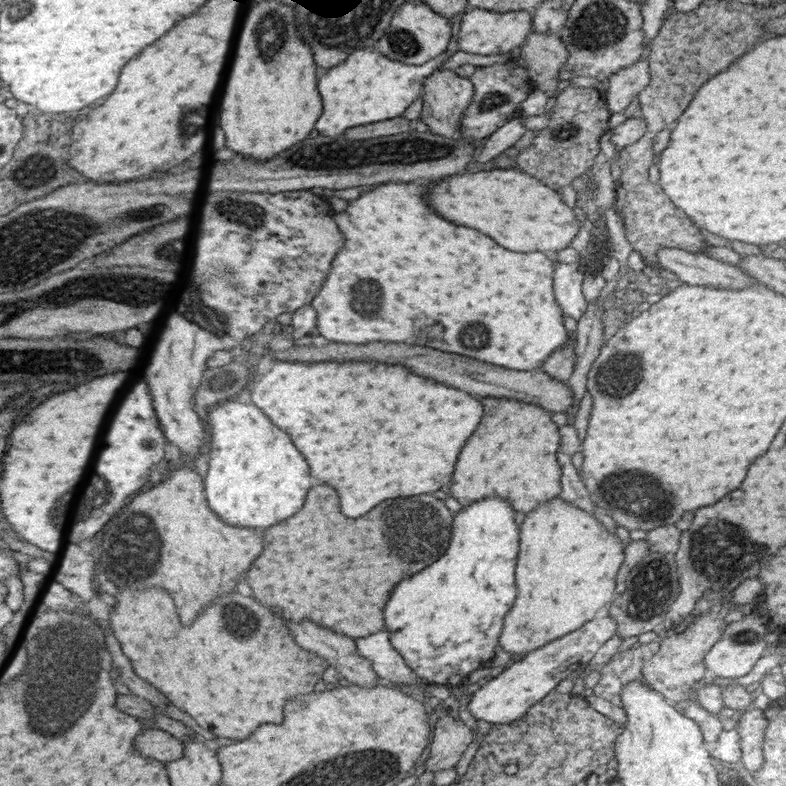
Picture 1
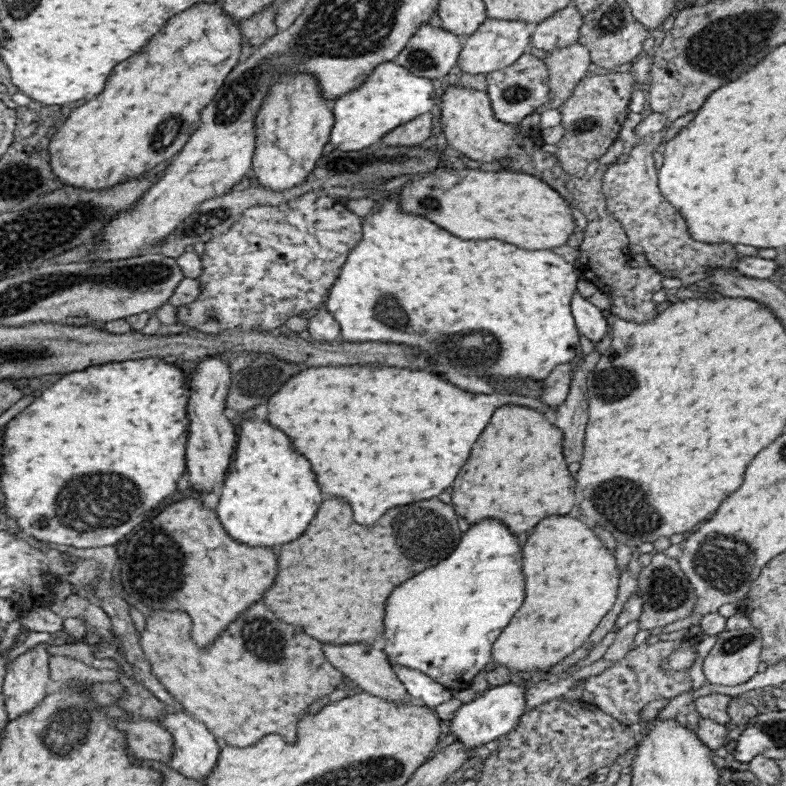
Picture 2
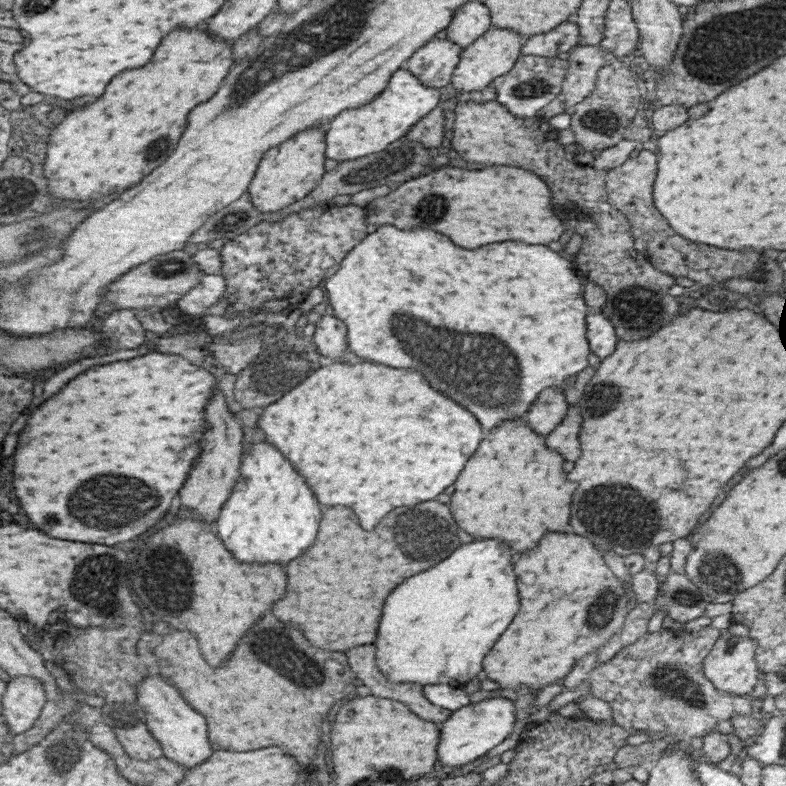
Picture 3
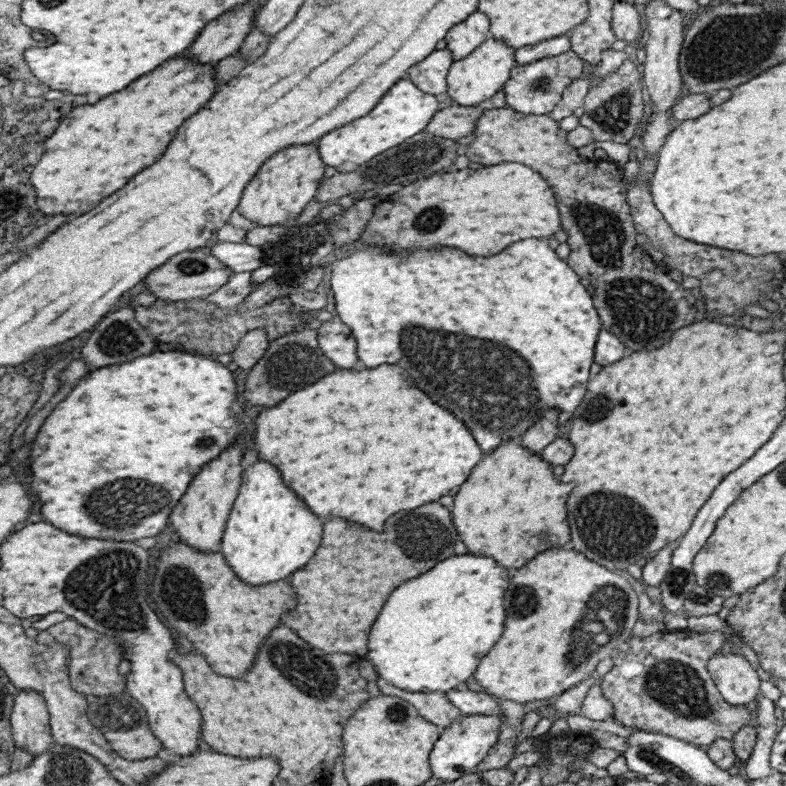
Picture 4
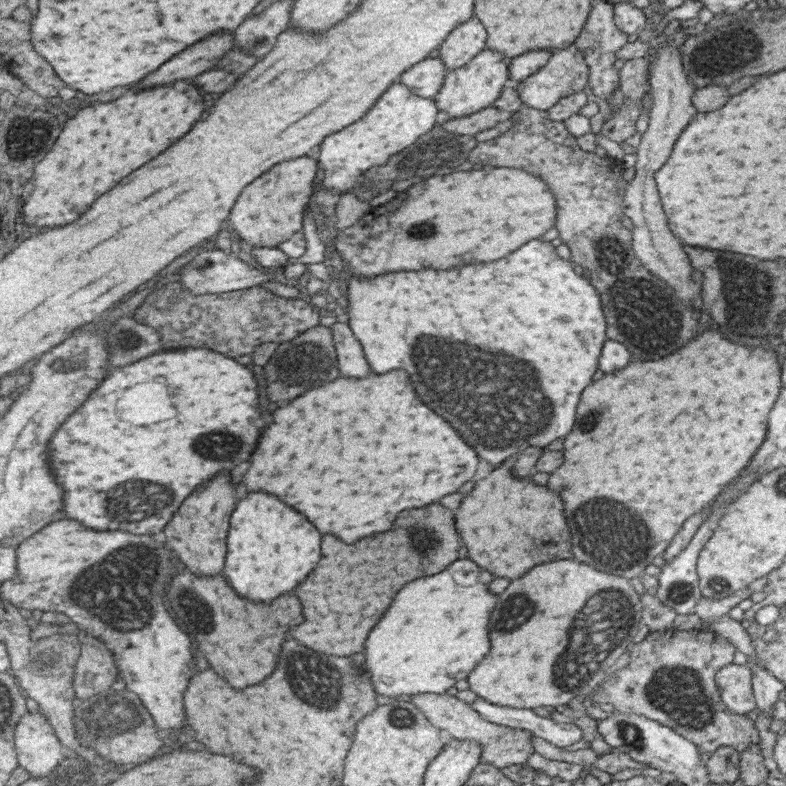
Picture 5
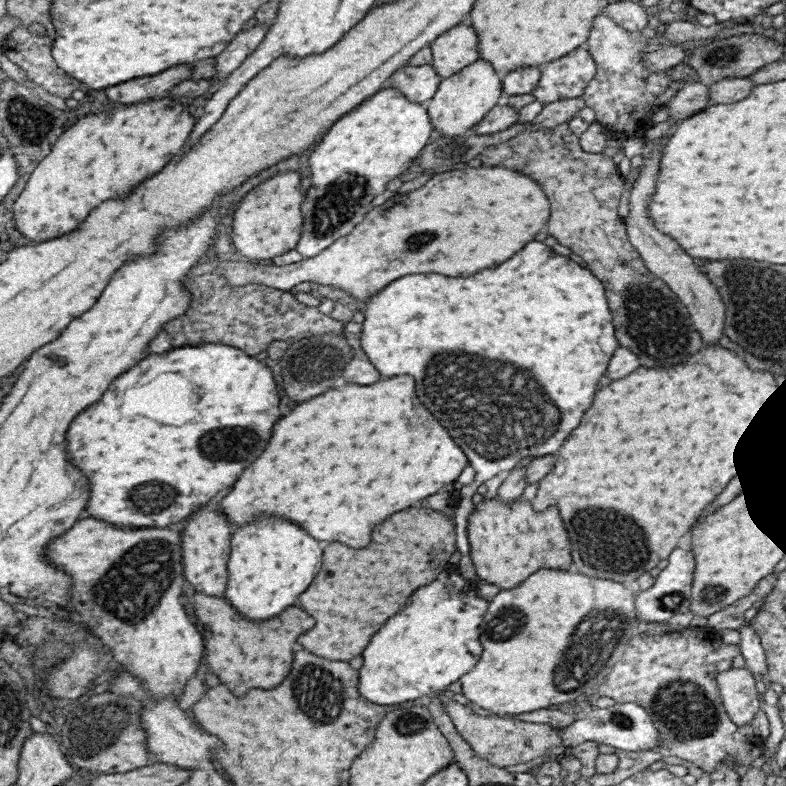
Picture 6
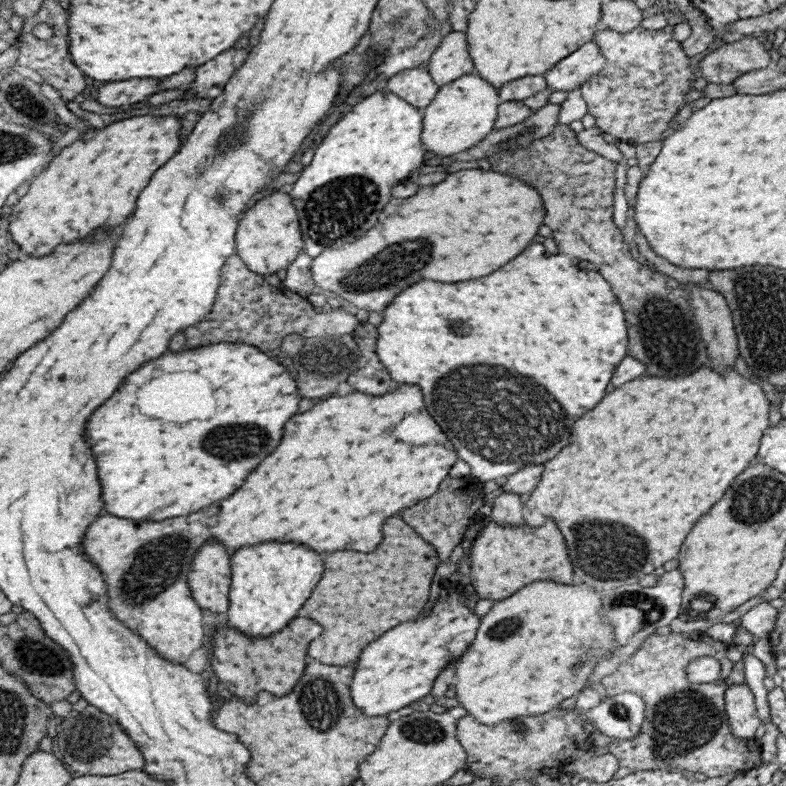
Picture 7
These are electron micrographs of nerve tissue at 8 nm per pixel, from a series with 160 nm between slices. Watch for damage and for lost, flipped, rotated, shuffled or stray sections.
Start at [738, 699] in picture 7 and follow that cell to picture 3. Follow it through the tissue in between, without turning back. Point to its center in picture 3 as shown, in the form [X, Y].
[731, 667]

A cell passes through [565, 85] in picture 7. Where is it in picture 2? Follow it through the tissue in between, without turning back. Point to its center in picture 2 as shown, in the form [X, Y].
[515, 92]

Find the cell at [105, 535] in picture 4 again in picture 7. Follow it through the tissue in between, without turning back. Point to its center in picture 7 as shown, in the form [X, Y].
[182, 432]

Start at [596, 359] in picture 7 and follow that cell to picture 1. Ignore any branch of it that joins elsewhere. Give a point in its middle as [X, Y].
[408, 277]

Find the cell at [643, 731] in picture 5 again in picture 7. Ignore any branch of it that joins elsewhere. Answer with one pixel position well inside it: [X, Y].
[620, 718]

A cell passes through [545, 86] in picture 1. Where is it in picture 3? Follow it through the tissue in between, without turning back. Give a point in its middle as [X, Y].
[584, 63]

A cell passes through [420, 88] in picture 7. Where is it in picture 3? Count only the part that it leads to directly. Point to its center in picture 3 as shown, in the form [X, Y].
[434, 63]

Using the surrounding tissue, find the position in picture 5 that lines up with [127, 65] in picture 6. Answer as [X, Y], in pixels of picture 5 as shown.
[127, 65]

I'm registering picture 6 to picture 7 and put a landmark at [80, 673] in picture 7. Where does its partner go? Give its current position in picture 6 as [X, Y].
[80, 673]

